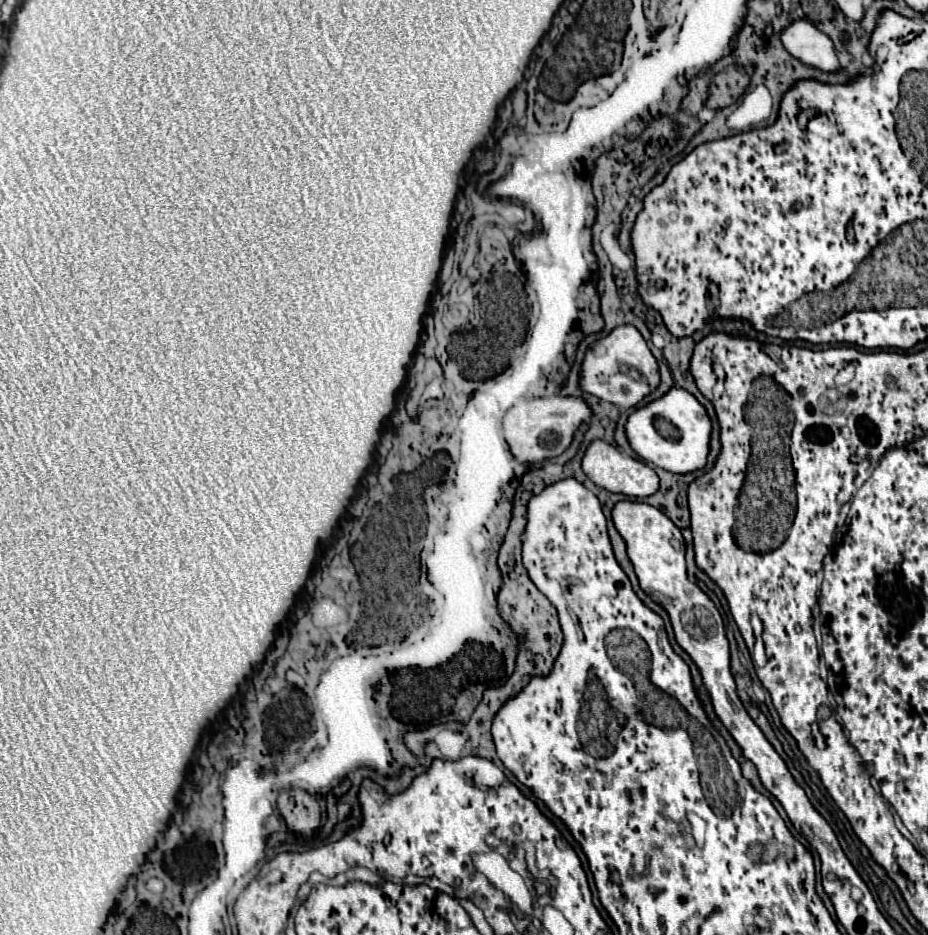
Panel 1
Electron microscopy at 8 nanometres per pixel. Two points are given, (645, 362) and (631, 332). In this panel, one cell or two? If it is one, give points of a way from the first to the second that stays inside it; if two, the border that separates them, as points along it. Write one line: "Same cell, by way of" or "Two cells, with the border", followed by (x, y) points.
Same cell, by way of (633, 349)

